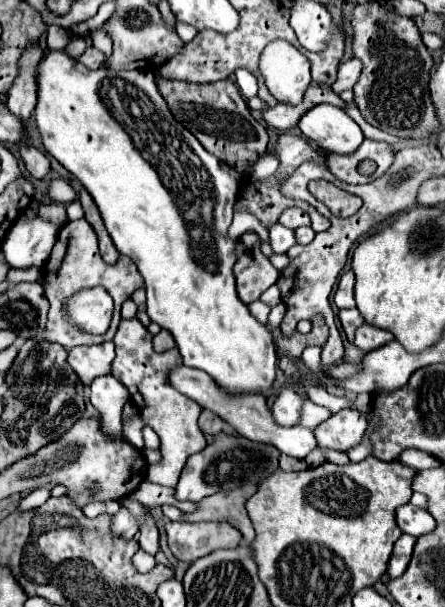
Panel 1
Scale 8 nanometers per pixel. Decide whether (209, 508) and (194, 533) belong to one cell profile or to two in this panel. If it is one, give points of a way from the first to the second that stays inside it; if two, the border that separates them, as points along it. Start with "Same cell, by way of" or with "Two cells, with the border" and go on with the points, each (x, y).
Two cells, with the border (170, 521), (189, 521), (190, 523), (202, 521), (226, 522), (232, 524), (241, 532), (243, 544)

